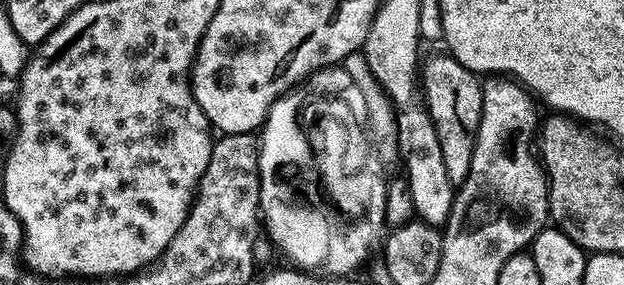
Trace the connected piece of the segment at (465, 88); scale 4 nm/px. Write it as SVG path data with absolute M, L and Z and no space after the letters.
M442 54L433 56L431 64L422 68L421 94L437 129L437 141L441 141L441 154L449 181L458 185L465 181L465 177L469 177L469 165L473 165L473 149L477 141L477 129L481 125L483 84L480 76L461 65L451 54Z

